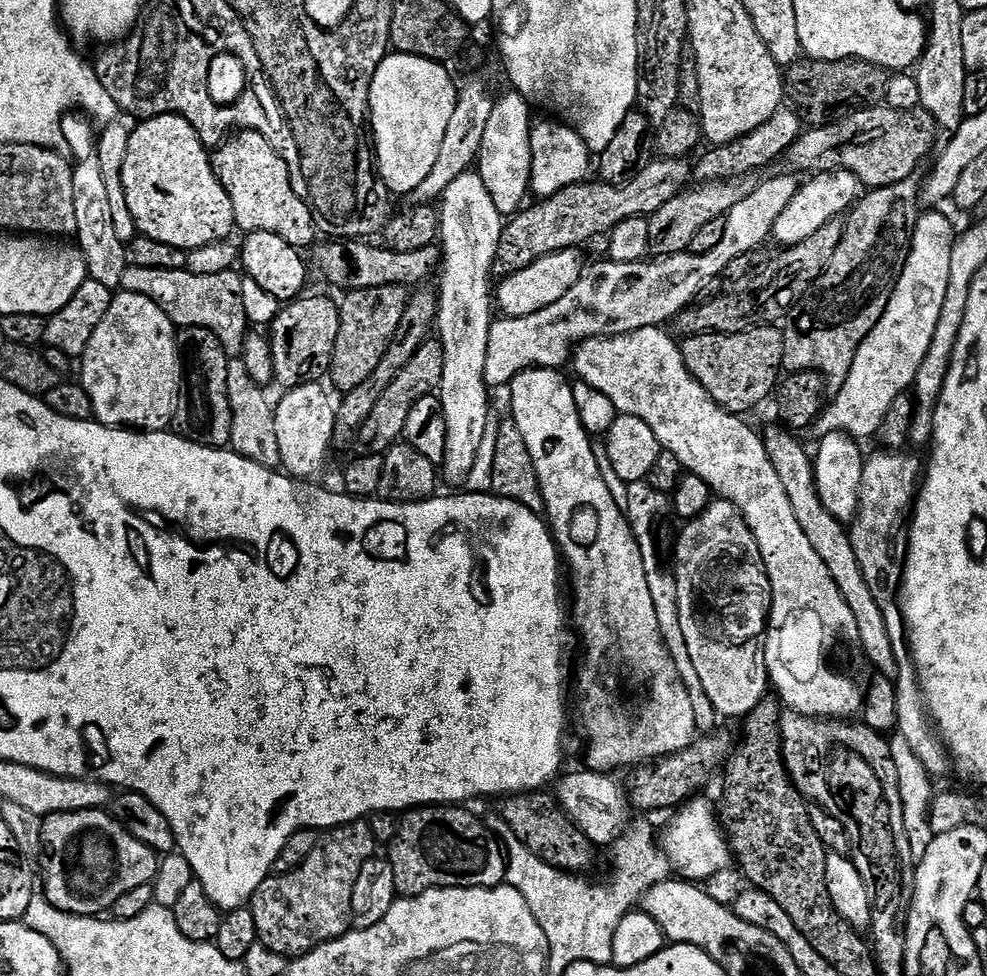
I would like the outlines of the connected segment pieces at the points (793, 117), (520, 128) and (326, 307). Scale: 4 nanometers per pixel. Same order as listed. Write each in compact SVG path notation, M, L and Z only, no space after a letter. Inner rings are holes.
M781 106L770 118L770 122L762 122L758 130L750 130L742 138L729 144L718 144L709 147L708 153L696 162L694 176L697 181L727 180L729 176L751 176L759 173L759 168L772 164L776 159L783 157L791 148L792 143L802 134L800 113L791 106Z
M515 90L508 92L492 105L476 163L476 171L482 178L487 193L493 199L498 212L505 218L514 216L521 209L522 200L525 196L527 198L530 190L532 173L532 151L530 150L532 108L519 92Z
M309 294L301 295L299 298L285 303L281 307L280 313L270 325L270 339L272 342L272 353L274 354L274 381L277 385L281 384L281 389L296 388L299 384L311 384L321 379L320 375L327 373L332 366L332 355L334 354L334 342L338 342L338 326L340 325L340 305L334 299L331 300L328 296L308 296Z

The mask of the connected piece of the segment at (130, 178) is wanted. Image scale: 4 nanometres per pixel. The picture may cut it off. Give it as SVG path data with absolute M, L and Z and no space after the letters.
M149 116L137 124L140 125L131 129L132 137L126 146L122 186L126 194L126 206L130 206L130 214L139 235L149 236L158 242L166 242L166 246L185 250L227 241L236 228L234 206L230 206L230 198L212 168L209 149L205 148L194 127L181 116Z

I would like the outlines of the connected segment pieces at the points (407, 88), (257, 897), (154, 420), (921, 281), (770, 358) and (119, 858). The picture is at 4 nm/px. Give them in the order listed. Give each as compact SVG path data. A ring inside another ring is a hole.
M396 52L395 54L389 54L384 57L384 60L380 63L378 70L374 74L371 84L369 84L366 105L368 104L368 112L372 115L370 136L374 141L374 159L378 169L378 175L380 179L383 180L385 189L387 189L391 195L393 192L396 196L411 197L418 190L418 186L422 186L422 182L426 179L426 174L430 174L430 170L434 170L434 162L438 162L438 150L442 150L442 138L446 138L446 126L450 126L450 117L454 115L454 106L456 105L456 94L458 91L458 84L452 81L451 74L444 68L447 67L445 67L443 63Z
M367 823L344 824L340 828L329 828L317 839L316 847L294 870L269 875L258 886L252 896L250 907L256 927L256 939L274 954L295 958L311 952L327 940L337 940L350 931L352 924L352 891L358 880L358 870L367 860L377 855L378 845L368 829Z
M123 290L117 291L113 295L112 301L110 302L110 310L106 310L106 318L102 318L102 322L98 322L98 330L94 330L94 336L90 338L90 346L86 346L84 355L78 364L78 372L80 368L80 376L78 376L79 383L84 385L86 394L92 403L93 417L99 423L105 424L108 428L127 428L141 432L162 432L171 425L176 403L178 402L178 394L180 393L180 377L182 375L180 349L176 346L177 331L177 326L172 323L172 320L150 297L144 297L142 294L130 293Z
M940 210L921 211L912 231L910 254L894 286L894 294L886 306L886 314L882 314L878 326L874 326L862 346L858 346L858 354L854 354L854 366L850 366L850 374L846 374L842 390L831 397L830 403L812 425L811 435L823 438L832 432L841 431L857 442L865 442L871 436L873 439L880 431L882 418L886 418L886 410L894 406L894 398L905 395L915 385L918 366L922 366L922 358L926 358L926 350L930 350L930 342L934 342L934 330L938 330L942 302L946 302L946 286L950 284L950 254L952 247L956 245L957 235L957 229L952 229L951 222Z
M779 327L751 328L738 334L707 332L697 336L685 336L680 353L686 362L686 370L722 406L733 414L748 414L768 395L777 391L784 368L784 333Z
M70 810L43 817L40 825L40 864L44 867L42 894L71 916L99 917L122 894L151 885L160 868L157 853L134 838L107 811Z

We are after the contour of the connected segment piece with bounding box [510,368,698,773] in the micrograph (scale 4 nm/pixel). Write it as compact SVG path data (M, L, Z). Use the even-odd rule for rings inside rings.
M527 368L525 372L519 372L512 379L510 391L512 391L512 412L510 419L516 423L518 430L522 430L522 438L526 442L526 450L530 450L530 458L534 458L534 470L538 474L538 482L542 490L544 499L544 516L546 523L552 530L552 538L556 542L557 549L566 565L566 576L572 579L572 596L576 601L571 601L570 616L574 621L574 628L580 631L580 636L584 639L584 648L590 655L596 659L596 665L593 666L592 672L584 672L580 676L580 720L584 723L584 728L588 731L588 764L587 767L593 772L611 773L612 768L619 764L630 764L629 766L639 765L641 762L650 761L653 758L668 756L674 752L682 751L683 748L689 747L693 740L698 736L695 728L695 716L693 703L687 693L686 686L683 685L682 678L678 676L678 670L675 669L674 661L667 652L663 644L662 634L659 633L657 613L654 610L653 599L650 598L649 583L646 582L646 569L643 566L642 550L635 540L635 534L632 533L631 527L625 516L625 509L612 497L612 492L608 489L608 484L604 481L605 469L598 462L594 462L594 450L592 449L594 440L588 431L583 428L579 420L578 408L575 406L574 394L572 393L573 385L570 380L564 377L563 371L555 368ZM625 664L642 683L648 684L648 701L640 708L637 714L626 701L620 697L620 692L616 687L620 684L620 676L616 671Z

